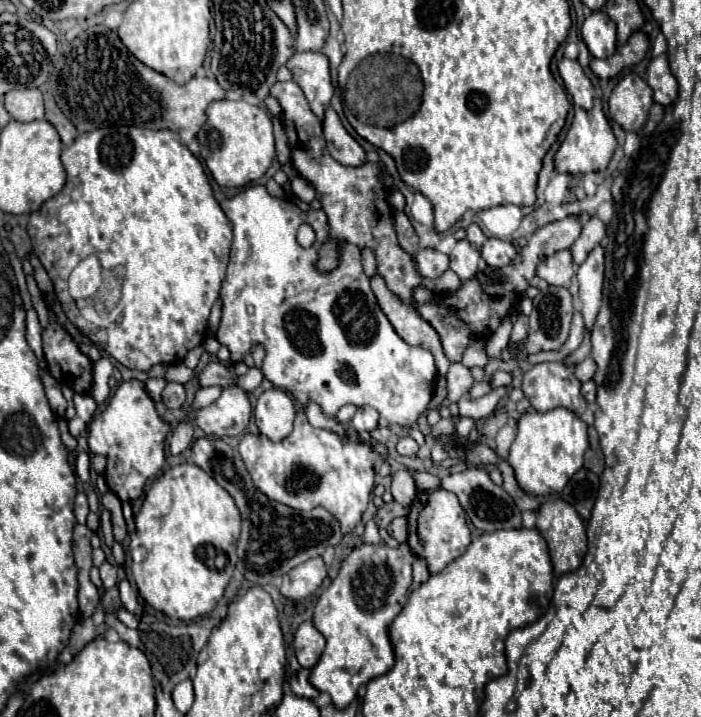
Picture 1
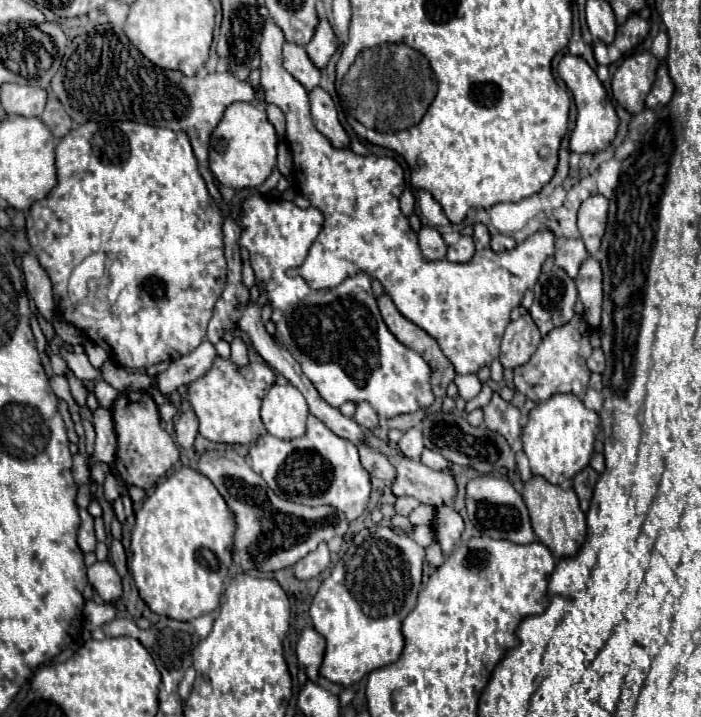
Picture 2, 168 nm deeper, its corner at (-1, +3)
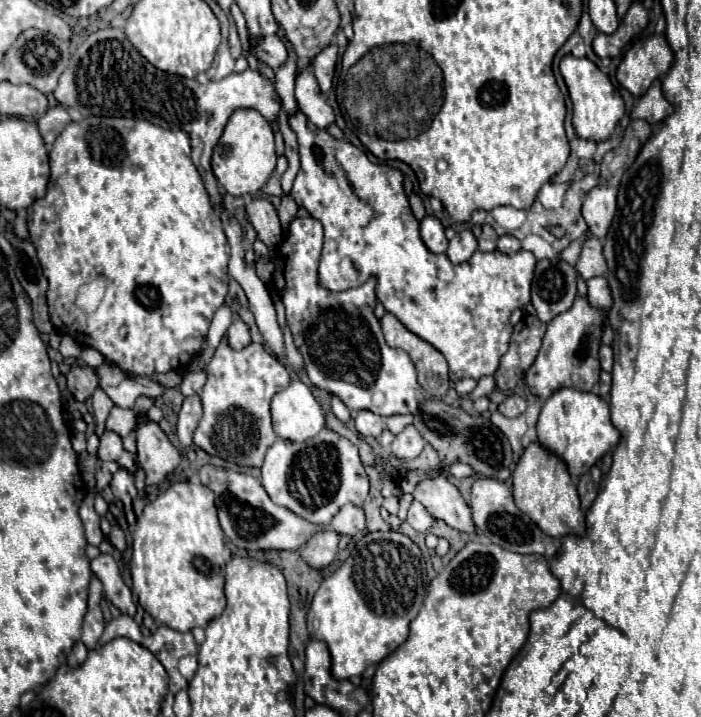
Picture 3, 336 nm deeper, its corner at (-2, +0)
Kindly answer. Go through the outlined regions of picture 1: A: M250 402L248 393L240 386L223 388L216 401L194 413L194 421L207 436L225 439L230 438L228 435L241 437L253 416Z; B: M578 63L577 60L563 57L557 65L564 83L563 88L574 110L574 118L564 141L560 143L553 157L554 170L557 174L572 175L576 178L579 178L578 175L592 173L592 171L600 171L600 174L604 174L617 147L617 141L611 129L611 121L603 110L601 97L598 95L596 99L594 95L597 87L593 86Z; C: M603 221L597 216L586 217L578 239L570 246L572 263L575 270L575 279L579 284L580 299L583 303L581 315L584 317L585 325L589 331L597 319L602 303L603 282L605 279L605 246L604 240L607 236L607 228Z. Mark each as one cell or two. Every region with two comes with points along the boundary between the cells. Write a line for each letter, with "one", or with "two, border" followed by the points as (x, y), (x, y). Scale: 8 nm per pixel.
A: one
B: one
C: two, border (603, 243), (598, 244), (577, 268)

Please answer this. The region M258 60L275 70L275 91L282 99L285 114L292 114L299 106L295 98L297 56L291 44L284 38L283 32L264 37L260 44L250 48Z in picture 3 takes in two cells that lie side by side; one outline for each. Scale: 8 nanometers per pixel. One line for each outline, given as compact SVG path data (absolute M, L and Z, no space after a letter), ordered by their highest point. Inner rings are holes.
M282 31L279 32L279 36L283 37L283 41L287 45L290 60L275 70L275 91L277 91L277 96L282 99L285 114L292 114L299 109L295 98L295 81L299 68L296 65L297 56L292 45L284 38Z
M279 34L264 37L259 45L250 48L250 50L251 54L254 54L260 62L273 70L278 70L290 60L287 45Z

